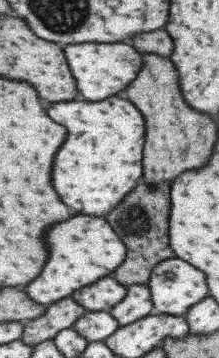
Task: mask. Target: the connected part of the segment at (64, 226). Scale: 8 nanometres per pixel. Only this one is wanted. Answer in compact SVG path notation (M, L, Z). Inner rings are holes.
M73 216L71 220L53 226L47 234L47 242L51 248L49 262L27 286L29 298L46 306L70 297L75 290L81 290L83 286L89 286L107 274L112 275L127 256L125 243L104 217Z

